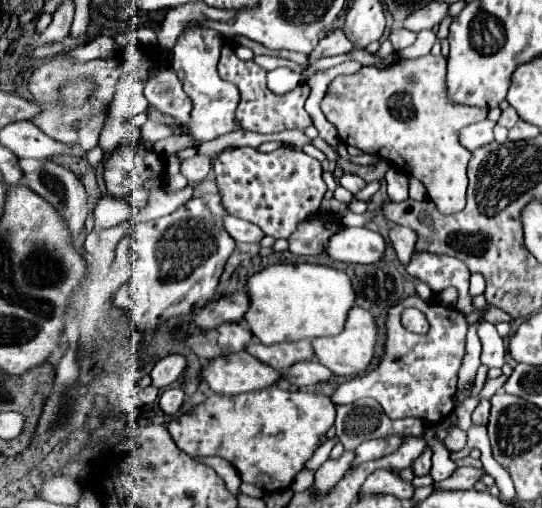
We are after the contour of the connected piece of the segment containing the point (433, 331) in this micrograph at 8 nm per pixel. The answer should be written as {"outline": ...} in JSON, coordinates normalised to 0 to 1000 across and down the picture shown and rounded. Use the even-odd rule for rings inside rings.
{"outline":[[[747,585],[736,600],[725,600],[710,628],[710,695],[688,730],[677,730],[662,742],[640,746],[629,754],[611,789],[618,797],[651,793],[666,781],[688,781],[703,793],[710,813],[725,825],[736,821],[769,821],[784,833],[810,833],[825,825],[839,801],[839,770],[843,770],[843,730],[851,707],[858,699],[858,656],[862,656],[862,624],[836,608],[817,604],[810,596],[784,596],[773,585]],[[747,604],[766,604],[788,620],[792,656],[766,659],[744,648],[740,612]]]}

